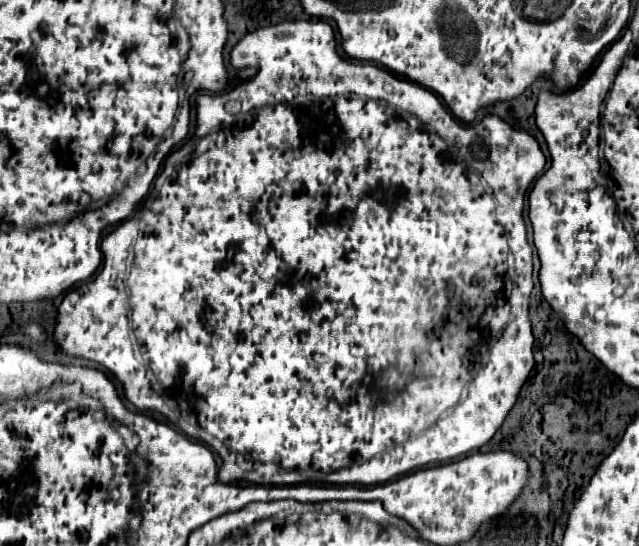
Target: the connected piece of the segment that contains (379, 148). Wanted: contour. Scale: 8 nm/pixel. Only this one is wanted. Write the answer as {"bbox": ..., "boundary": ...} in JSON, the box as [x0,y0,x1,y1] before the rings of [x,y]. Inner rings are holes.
{"bbox":[54,21,546,485],"boundary":[[[286,21],[256,29],[256,33],[246,35],[232,49],[230,65],[234,69],[254,67],[256,75],[236,85],[228,93],[198,97],[196,133],[166,159],[166,167],[172,169],[172,175],[164,179],[156,197],[142,207],[140,223],[138,219],[128,219],[107,235],[100,244],[104,260],[102,271],[92,281],[86,281],[82,283],[82,287],[66,293],[66,297],[62,299],[58,307],[58,325],[54,331],[60,349],[70,355],[98,361],[116,375],[116,379],[124,385],[128,401],[132,401],[140,411],[158,411],[176,427],[180,427],[188,437],[200,439],[210,445],[222,457],[220,479],[224,479],[224,483],[246,479],[258,485],[378,485],[428,463],[450,461],[474,449],[480,449],[500,429],[506,413],[516,403],[520,387],[534,367],[534,337],[528,317],[528,305],[524,305],[526,297],[530,297],[532,291],[532,247],[526,237],[522,211],[530,183],[542,173],[546,165],[546,157],[540,151],[538,141],[526,131],[512,129],[496,115],[486,115],[476,125],[460,123],[440,103],[440,99],[432,95],[432,91],[412,81],[398,79],[386,67],[378,67],[374,63],[356,63],[354,59],[340,57],[336,53],[334,31],[324,21]],[[134,241],[134,261],[128,277],[130,315],[144,365],[134,357],[130,339],[132,325],[128,319],[128,295],[124,285],[126,257]],[[506,275],[510,283],[502,279]],[[196,291],[200,291],[200,303],[184,301],[186,297],[198,295]],[[472,351],[474,377],[470,373],[468,357],[468,353]],[[144,367],[152,369],[154,381],[158,385],[150,383]],[[164,391],[168,391],[168,401],[162,397]],[[463,401],[464,409],[452,411],[456,403]]]}

